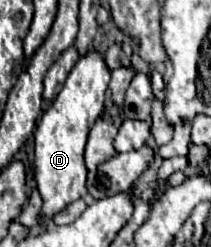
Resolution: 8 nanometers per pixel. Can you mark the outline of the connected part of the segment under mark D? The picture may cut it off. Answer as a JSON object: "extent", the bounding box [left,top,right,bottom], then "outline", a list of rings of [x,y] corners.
{"extent":[35,49,109,227],"outline":[[[89,49],[77,59],[73,69],[67,75],[67,81],[61,93],[53,99],[51,107],[43,113],[37,131],[35,131],[35,181],[43,197],[41,207],[41,227],[47,227],[53,215],[65,209],[75,199],[83,197],[87,169],[83,161],[83,149],[87,143],[89,129],[103,111],[105,91],[109,85],[109,67],[103,55],[95,49]]]}

